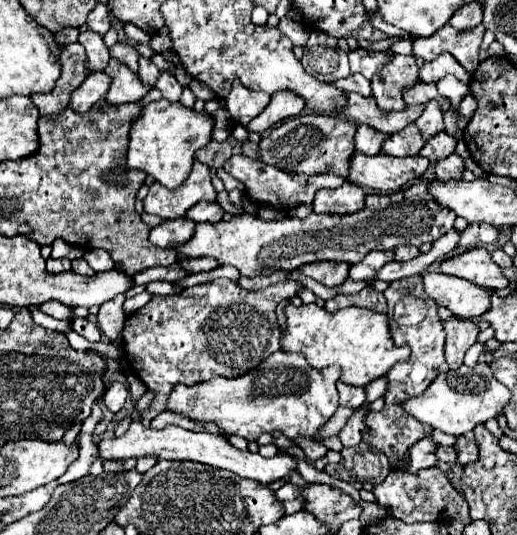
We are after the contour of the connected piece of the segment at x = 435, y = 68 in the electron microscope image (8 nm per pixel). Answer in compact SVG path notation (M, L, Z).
M450 53L438 55L436 59L424 63L424 67L420 69L420 79L424 83L436 83L446 75L454 75L466 85L470 83L470 75L466 73L466 69L462 69L462 65L458 65L458 61L454 61L454 57L450 57Z

